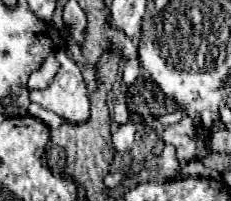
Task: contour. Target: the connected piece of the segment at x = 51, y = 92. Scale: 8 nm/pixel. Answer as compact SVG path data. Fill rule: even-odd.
M63 50L57 52L57 60L61 66L53 82L43 90L31 90L29 98L31 102L43 106L45 110L59 114L67 122L73 122L73 124L87 122L89 94L87 94L87 86L83 82L81 70Z

